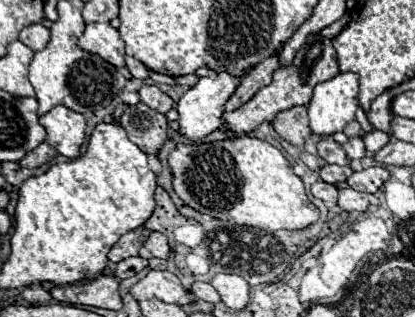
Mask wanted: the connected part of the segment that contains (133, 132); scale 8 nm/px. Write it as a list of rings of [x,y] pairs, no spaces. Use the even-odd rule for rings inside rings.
[[[144,103],[126,107],[120,117],[120,125],[126,129],[130,141],[148,155],[156,155],[168,139],[166,117],[158,111],[150,111]]]

